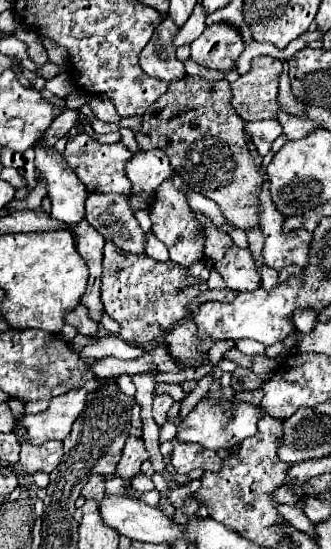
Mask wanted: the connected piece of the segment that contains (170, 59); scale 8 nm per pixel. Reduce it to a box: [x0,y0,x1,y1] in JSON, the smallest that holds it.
[139,18,185,82]

